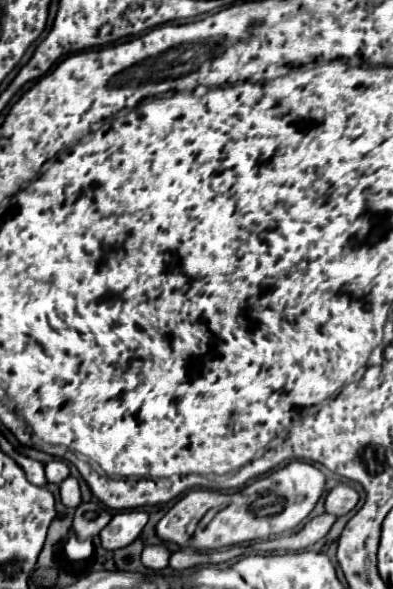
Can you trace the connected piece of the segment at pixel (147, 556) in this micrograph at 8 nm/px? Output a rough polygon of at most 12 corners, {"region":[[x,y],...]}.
{"region":[[147,546],[141,564],[151,570],[167,566],[165,546]]}

